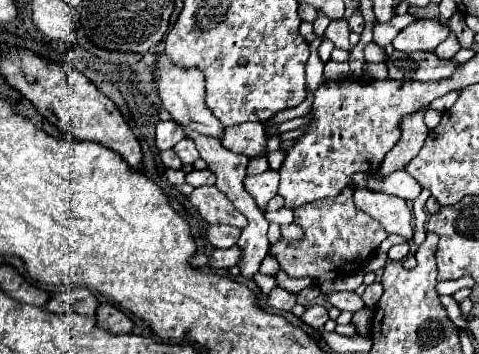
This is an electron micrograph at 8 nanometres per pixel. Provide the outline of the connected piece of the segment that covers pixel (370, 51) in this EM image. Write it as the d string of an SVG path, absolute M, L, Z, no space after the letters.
M367 43L365 49L363 49L363 55L365 55L365 61L367 63L381 63L385 59L385 53L381 51L381 47L377 43Z

